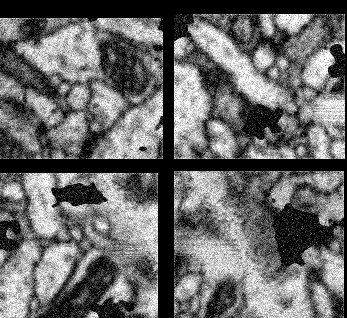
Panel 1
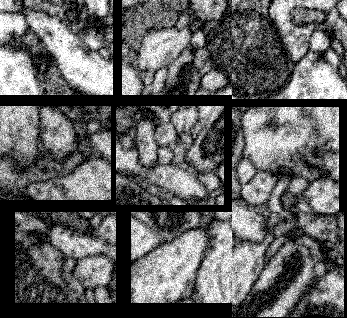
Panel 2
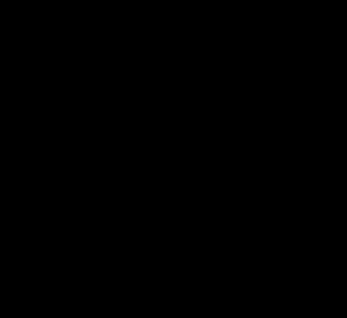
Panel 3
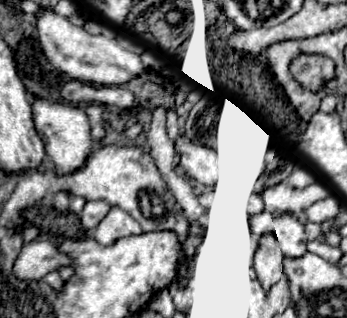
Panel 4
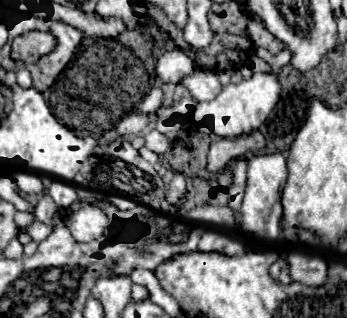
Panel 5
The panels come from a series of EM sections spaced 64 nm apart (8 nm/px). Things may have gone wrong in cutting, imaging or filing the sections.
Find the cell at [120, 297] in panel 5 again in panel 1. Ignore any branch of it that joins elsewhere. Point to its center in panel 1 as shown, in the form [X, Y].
[58, 261]

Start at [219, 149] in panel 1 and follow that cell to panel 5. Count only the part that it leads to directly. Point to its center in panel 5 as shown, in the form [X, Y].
[262, 210]

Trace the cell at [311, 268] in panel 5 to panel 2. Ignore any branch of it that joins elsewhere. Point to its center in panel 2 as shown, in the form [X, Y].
[97, 271]

